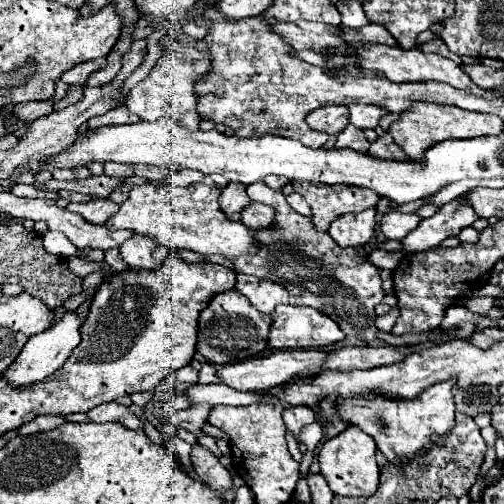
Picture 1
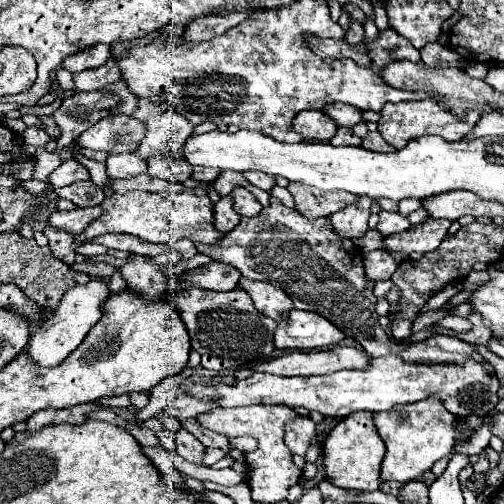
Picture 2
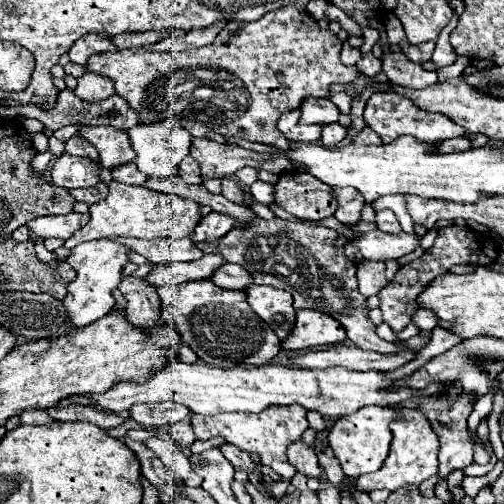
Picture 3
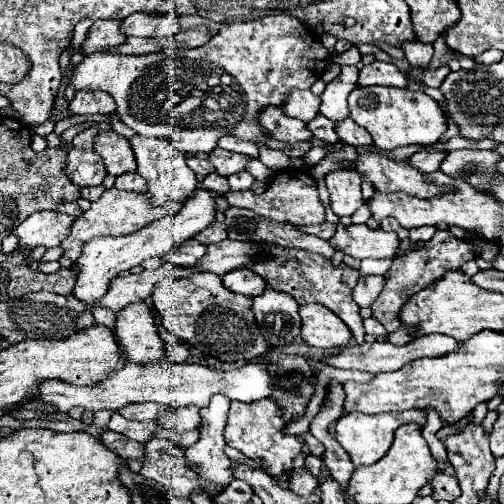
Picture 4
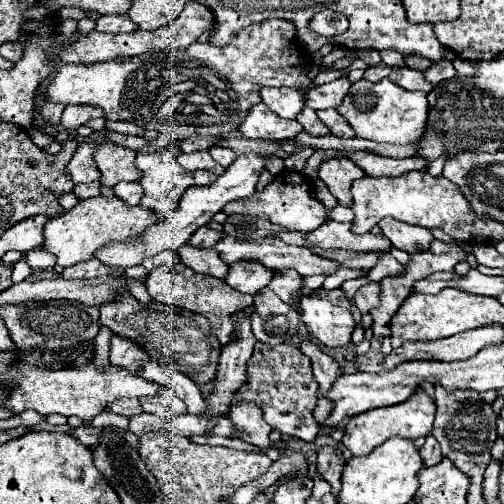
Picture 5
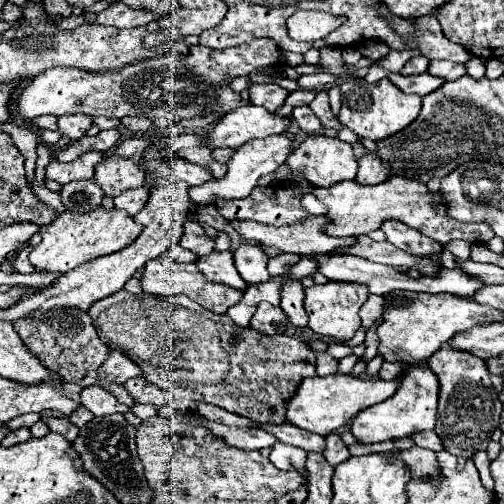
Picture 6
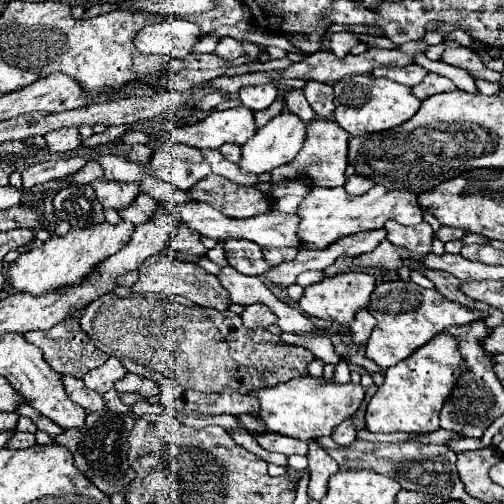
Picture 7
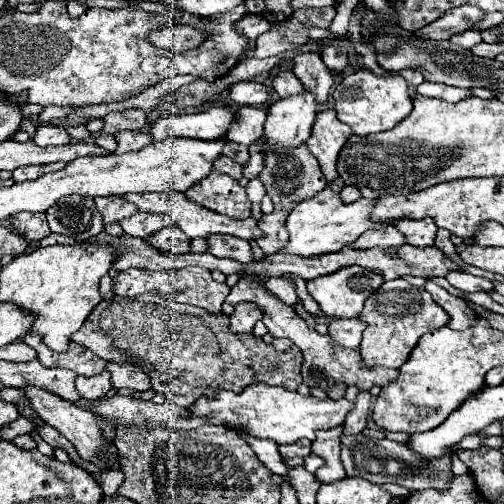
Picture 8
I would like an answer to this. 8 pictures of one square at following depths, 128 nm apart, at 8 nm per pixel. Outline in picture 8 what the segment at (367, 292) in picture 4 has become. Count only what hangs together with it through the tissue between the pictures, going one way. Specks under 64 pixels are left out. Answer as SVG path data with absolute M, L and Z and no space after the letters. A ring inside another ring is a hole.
M350 318L350 320L332 320L332 324L328 326L328 336L332 338L332 342L336 346L358 350L364 326L366 324L356 320L356 318Z

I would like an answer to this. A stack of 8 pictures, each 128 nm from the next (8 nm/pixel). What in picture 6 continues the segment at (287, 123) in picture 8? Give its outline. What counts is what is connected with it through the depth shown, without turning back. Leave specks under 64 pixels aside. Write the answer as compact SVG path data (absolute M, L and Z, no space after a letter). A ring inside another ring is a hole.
M276 134L276 136L268 136L264 140L252 140L248 144L244 144L240 150L236 150L236 154L228 160L228 172L224 178L220 180L210 180L198 188L190 188L190 210L188 216L192 216L192 210L202 206L202 204L214 204L216 198L244 198L252 192L252 188L256 186L258 178L264 174L274 172L278 166L282 166L286 162L286 158L290 156L294 148L294 142L284 136L284 134Z

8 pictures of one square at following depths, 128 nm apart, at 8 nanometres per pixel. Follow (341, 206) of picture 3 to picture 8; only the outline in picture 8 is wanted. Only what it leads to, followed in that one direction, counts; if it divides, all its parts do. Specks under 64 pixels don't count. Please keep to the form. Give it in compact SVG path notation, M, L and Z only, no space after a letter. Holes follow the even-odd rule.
M332 108L318 112L316 124L312 126L312 134L306 144L308 144L310 152L318 158L320 168L328 182L338 178L336 160L338 160L342 146L346 144L346 140L350 136L352 136L352 128L348 128L344 122L340 122Z

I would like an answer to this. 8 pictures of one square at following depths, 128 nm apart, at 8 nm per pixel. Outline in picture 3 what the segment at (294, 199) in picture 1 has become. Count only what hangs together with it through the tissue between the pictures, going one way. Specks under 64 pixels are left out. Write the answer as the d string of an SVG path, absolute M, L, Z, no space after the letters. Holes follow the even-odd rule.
M256 180L252 186L250 186L250 194L262 202L262 204L272 204L274 202L274 186L272 184L266 184L262 180Z

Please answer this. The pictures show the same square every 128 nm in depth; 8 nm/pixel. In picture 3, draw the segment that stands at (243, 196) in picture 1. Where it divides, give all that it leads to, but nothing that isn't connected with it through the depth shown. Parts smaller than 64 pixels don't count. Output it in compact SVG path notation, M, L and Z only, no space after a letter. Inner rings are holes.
M210 212L200 220L200 224L194 228L192 242L208 242L208 240L220 240L234 228L234 220L226 214Z

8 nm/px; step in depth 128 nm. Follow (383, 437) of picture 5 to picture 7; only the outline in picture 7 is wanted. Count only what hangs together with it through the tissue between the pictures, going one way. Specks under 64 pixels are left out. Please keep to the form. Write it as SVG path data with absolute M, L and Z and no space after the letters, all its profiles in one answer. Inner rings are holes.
M442 332L434 336L420 352L408 356L384 374L384 384L368 402L366 428L370 432L434 432L440 428L440 408L456 384L456 376L468 372L464 358L456 352L456 338Z

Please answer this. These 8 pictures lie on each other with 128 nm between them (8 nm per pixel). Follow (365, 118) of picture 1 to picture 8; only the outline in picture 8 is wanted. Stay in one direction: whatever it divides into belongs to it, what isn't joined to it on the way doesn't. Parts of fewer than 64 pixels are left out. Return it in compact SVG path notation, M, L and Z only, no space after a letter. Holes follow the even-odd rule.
M236 82L228 88L228 98L238 106L256 106L268 100L266 84L260 82Z

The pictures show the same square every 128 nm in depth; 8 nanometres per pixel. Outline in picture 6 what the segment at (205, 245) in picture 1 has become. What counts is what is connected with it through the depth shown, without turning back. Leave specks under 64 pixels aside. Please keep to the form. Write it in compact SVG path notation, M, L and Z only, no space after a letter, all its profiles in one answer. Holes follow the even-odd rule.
M98 208L86 214L64 212L58 220L40 228L42 242L36 248L32 248L28 258L30 264L36 268L36 272L66 272L98 256L122 250L124 246L132 244L138 238L138 234L140 226L124 210Z

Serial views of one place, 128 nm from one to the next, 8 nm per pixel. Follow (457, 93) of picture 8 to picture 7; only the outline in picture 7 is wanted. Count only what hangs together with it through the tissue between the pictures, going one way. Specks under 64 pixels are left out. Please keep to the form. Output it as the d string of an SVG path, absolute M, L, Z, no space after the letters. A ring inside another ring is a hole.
M426 74L426 78L412 88L414 96L418 96L420 100L428 98L428 96L434 96L434 94L440 94L440 92L450 92L450 90L456 90L454 82L448 80L446 76L440 76L440 74Z

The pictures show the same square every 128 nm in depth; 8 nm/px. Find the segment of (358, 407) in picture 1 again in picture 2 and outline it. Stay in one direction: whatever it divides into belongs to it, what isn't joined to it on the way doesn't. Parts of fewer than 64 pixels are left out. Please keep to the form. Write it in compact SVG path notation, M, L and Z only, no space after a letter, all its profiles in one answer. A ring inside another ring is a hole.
M426 398L412 404L400 404L388 412L374 412L374 422L386 444L386 458L382 460L380 482L410 482L420 480L440 458L448 456L454 446L454 416L442 406L438 398Z

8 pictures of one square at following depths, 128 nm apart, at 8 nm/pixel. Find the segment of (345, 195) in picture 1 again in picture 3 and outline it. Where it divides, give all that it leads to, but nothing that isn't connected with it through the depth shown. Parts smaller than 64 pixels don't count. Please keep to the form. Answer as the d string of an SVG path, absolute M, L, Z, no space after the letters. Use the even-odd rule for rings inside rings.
M286 172L274 188L274 204L296 220L314 222L332 216L336 210L336 200L328 184L308 176L306 172Z

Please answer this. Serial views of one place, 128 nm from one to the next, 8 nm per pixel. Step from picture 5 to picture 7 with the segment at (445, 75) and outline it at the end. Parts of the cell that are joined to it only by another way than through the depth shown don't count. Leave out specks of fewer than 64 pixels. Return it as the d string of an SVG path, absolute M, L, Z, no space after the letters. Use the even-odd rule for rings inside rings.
M466 46L448 48L448 50L440 56L440 60L446 62L446 64L464 68L464 70L468 70L468 72L480 72L480 70L486 68L482 56L480 56L478 52L474 52L472 48L466 48Z

